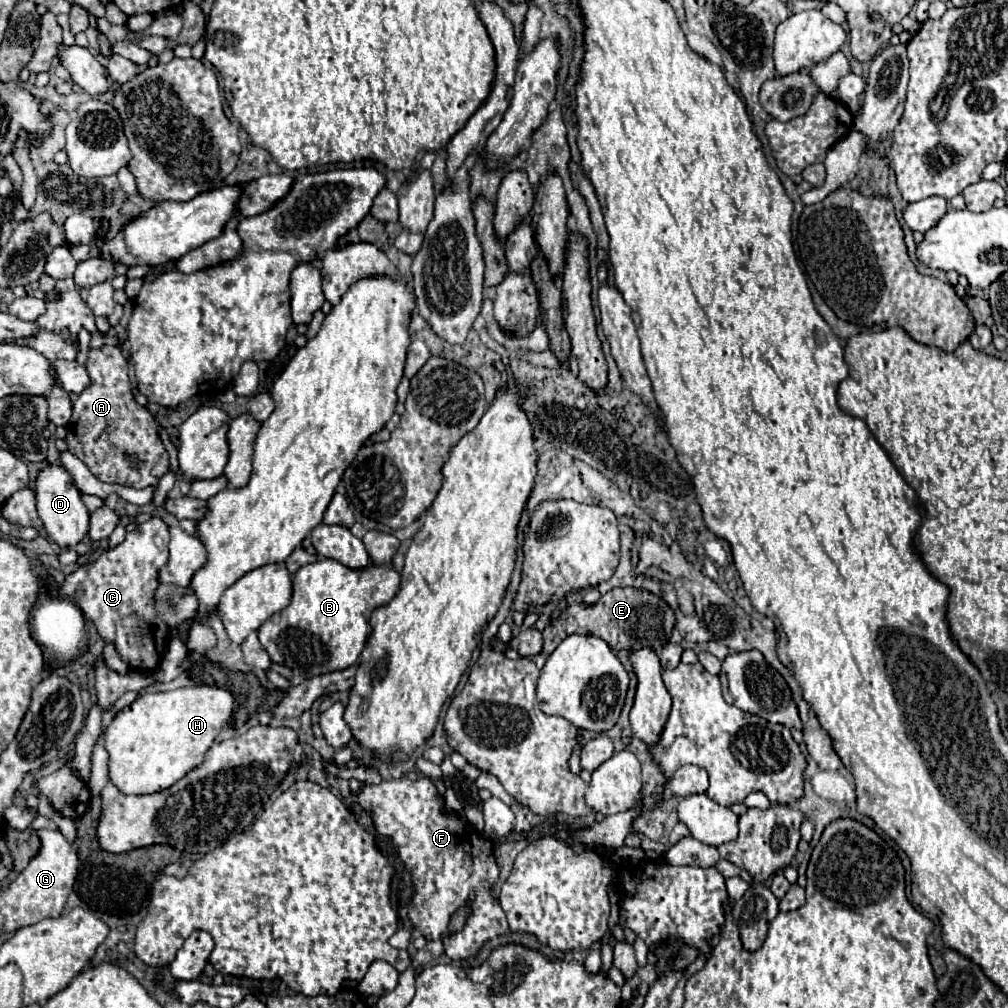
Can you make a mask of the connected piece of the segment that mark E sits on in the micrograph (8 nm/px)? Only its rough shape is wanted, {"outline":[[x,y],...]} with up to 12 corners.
{"outline":[[613,588],[571,604],[543,630],[543,654],[569,634],[613,650],[671,640],[675,612],[649,590]]}

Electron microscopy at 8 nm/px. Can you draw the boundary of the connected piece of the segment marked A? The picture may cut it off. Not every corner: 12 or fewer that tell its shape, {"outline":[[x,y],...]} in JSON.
{"outline":[[117,346],[89,350],[69,452],[101,482],[169,468]]}

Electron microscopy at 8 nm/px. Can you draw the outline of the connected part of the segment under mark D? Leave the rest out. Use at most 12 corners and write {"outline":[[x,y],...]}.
{"outline":[[63,466],[37,478],[37,512],[61,548],[79,544],[89,510]]}

